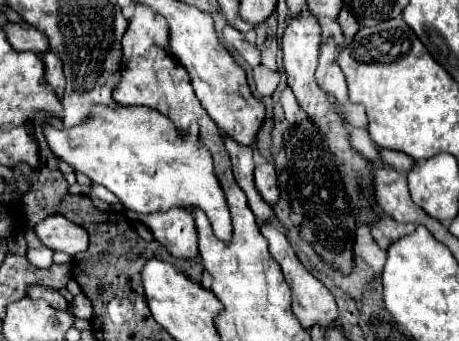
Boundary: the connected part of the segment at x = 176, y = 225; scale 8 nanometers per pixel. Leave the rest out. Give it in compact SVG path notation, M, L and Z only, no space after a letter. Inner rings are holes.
M177 207L165 213L137 215L137 221L151 229L155 241L165 245L175 257L197 257L197 229L187 209Z

